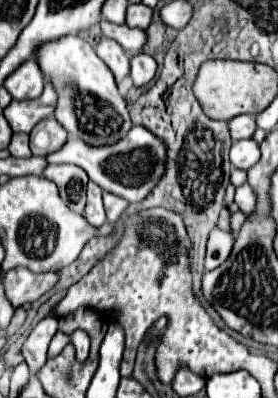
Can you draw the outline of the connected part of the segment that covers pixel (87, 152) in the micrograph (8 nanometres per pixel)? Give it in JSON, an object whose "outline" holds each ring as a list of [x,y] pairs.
{"outline":[[[133,126],[129,134],[121,138],[121,142],[115,142],[115,146],[89,146],[81,142],[81,138],[67,138],[65,146],[61,146],[61,150],[53,154],[47,154],[45,160],[49,164],[77,164],[103,190],[113,192],[127,202],[141,202],[163,174],[165,146],[147,128]]]}

